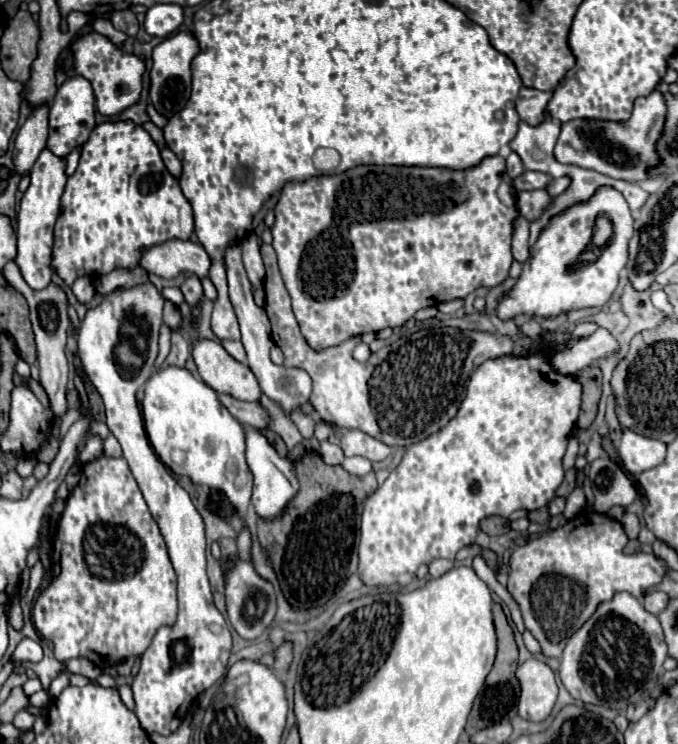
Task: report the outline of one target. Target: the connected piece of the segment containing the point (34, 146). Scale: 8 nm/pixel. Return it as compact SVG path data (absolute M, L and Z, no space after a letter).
M44 104L44 106L38 106L28 116L28 120L22 124L22 128L16 134L12 160L20 176L30 174L38 154L46 146L46 140L48 140L48 106Z

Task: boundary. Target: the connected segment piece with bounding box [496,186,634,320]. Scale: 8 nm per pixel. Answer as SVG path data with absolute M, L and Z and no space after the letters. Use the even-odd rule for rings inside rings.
M600 186L586 202L578 202L568 206L566 210L562 210L560 214L556 214L554 218L550 218L548 226L540 232L538 240L534 246L530 246L530 260L528 264L522 264L522 274L516 280L516 284L498 300L496 304L496 316L500 320L512 320L518 314L526 314L526 316L536 316L536 318L556 318L560 314L566 314L570 310L582 310L582 308L600 308L604 306L616 286L618 286L618 278L622 268L628 262L628 242L634 234L634 220L630 216L630 208L628 202L624 200L624 196L610 188L610 186ZM598 216L608 216L610 222L614 224L614 234L608 240L606 246L598 248L592 244L592 230L594 230L594 222ZM580 260L580 268L572 270L572 266Z

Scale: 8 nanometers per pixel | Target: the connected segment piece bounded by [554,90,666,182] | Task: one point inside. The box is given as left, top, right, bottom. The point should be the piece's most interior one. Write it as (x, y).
(626, 150)

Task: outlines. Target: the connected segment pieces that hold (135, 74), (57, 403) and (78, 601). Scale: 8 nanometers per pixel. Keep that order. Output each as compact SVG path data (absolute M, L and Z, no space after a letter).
M90 32L84 36L78 36L70 44L70 52L74 54L74 70L72 74L84 76L92 88L96 98L96 110L102 116L116 116L124 112L128 106L136 104L142 94L142 76L146 72L146 64L140 56L128 54L122 50L122 46L114 44L110 38Z
M8 262L4 268L2 268L2 274L6 278L6 282L22 292L28 300L28 306L30 306L30 322L32 322L32 328L34 328L34 336L36 336L36 346L38 346L38 366L40 366L40 384L44 386L44 390L48 392L48 398L50 398L50 408L56 416L62 416L66 412L66 382L68 382L68 360L66 360L66 338L68 338L68 326L70 326L70 320L68 320L68 298L66 298L66 292L50 282L44 290L32 290L22 274L18 272L16 264L14 262Z
M100 456L96 458L92 464L86 464L82 468L82 482L70 492L68 500L66 500L66 508L60 516L58 522L58 530L56 530L56 540L54 540L54 562L58 564L58 568L52 568L52 582L46 590L42 590L34 602L34 610L32 610L32 622L36 626L36 630L42 634L42 638L50 640L54 644L54 656L60 662L68 662L70 658L88 658L90 662L94 662L96 666L116 666L118 662L122 662L128 656L140 656L148 644L152 642L156 630L160 626L170 626L172 622L176 622L178 614L177 601L177 579L174 570L172 570L172 562L168 558L166 552L166 542L156 526L156 520L152 518L144 496L140 494L140 488L126 464L124 458L108 458L108 456Z

